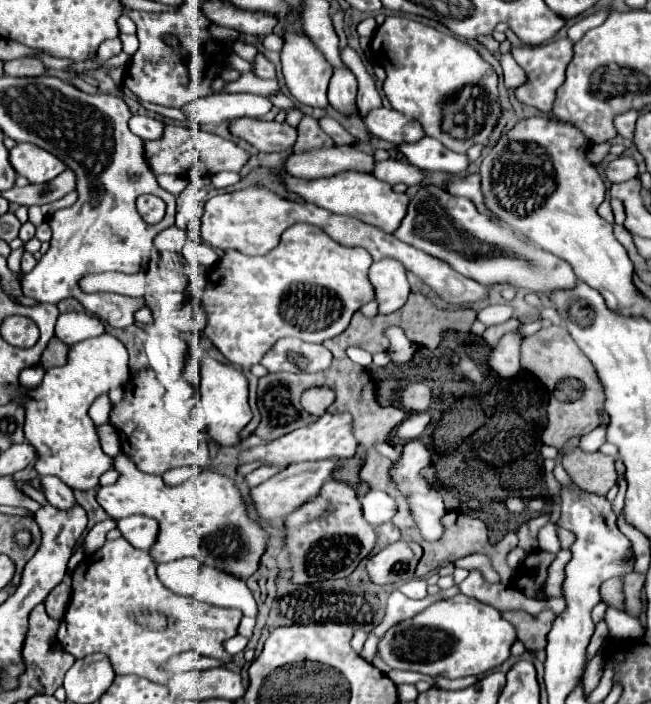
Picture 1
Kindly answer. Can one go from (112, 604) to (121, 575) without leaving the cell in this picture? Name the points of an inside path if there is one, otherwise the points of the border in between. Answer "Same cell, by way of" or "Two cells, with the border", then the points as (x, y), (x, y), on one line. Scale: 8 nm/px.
Same cell, by way of (113, 590)

